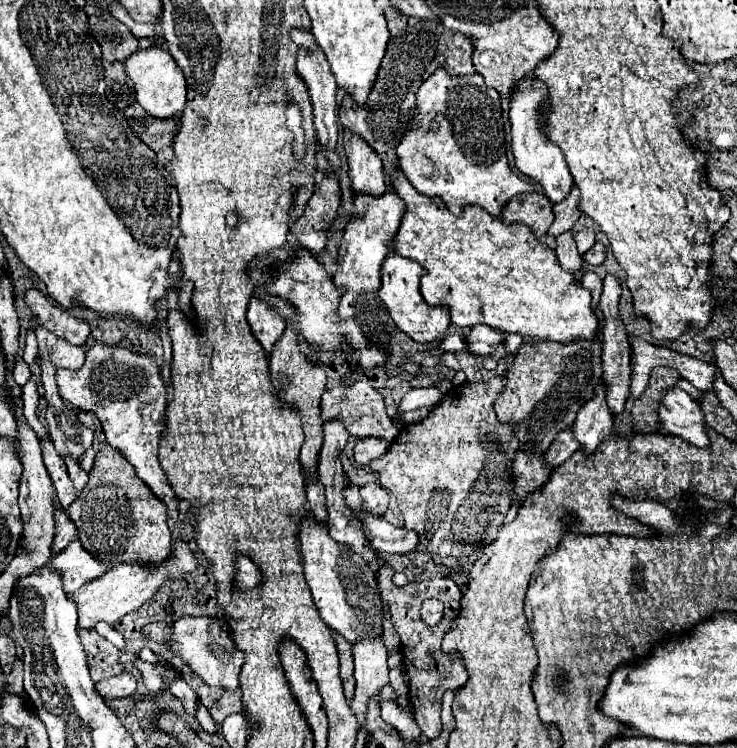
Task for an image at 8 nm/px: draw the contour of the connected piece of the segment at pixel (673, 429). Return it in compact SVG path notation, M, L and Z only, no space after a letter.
M678 386L668 388L658 408L658 424L668 434L674 434L694 446L708 446L704 414L698 404Z

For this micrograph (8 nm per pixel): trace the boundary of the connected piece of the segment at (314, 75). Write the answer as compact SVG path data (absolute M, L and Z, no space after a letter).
M292 28L290 30L290 38L292 42L298 46L298 58L296 58L296 70L298 76L302 78L302 82L308 88L312 106L314 106L314 126L318 132L318 140L322 144L336 144L336 136L338 136L338 122L336 122L336 80L334 74L330 72L328 60L322 52L322 48L318 46L318 42L314 40L314 36L306 30L306 28Z

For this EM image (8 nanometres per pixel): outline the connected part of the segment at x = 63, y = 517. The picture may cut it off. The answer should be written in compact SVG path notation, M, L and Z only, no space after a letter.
M64 508L58 510L56 520L58 520L58 536L54 538L52 550L54 550L54 552L60 552L64 546L68 546L72 540L78 538L78 530L76 530L74 524L70 524L70 520L68 520L68 512L66 512Z

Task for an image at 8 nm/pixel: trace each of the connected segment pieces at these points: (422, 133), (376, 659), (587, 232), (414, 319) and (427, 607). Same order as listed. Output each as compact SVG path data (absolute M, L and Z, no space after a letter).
M440 66L416 92L416 108L406 122L406 134L396 148L396 154L400 168L412 186L422 194L438 196L452 214L462 212L468 204L476 204L486 208L488 214L500 216L500 210L512 196L534 192L534 186L516 176L508 166L500 94L494 88L488 88L480 74L450 76L446 68Z
M366 636L352 644L354 656L354 678L356 694L350 702L352 712L358 718L358 724L364 724L366 702L372 696L378 696L378 690L388 682L388 664L386 664L386 646L382 636Z
M584 228L584 230L580 230L576 236L574 236L574 240L576 240L576 246L578 246L578 252L580 254L586 254L592 246L594 246L594 230L590 230L590 228Z
M390 252L382 264L382 288L378 290L378 296L386 304L388 314L394 320L396 328L406 332L412 340L426 344L426 342L442 340L446 336L448 326L450 326L450 310L448 306L428 306L422 300L422 294L418 290L422 274L424 272L418 262Z
M431 598L425 600L424 604L422 604L420 616L426 622L426 626L438 624L442 620L442 614L444 614L444 604L440 600Z

